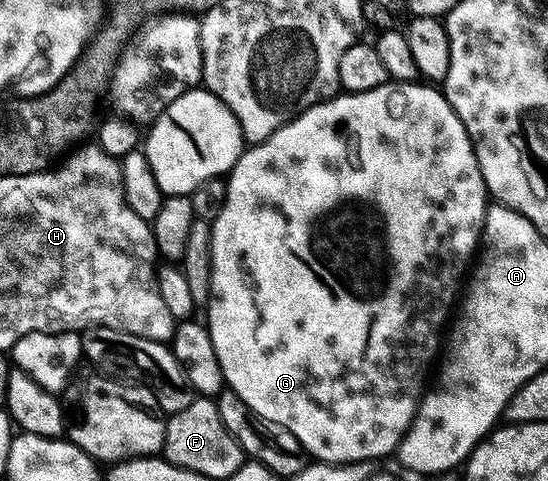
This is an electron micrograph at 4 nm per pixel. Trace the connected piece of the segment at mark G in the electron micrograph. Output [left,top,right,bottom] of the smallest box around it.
[206,80,490,463]

